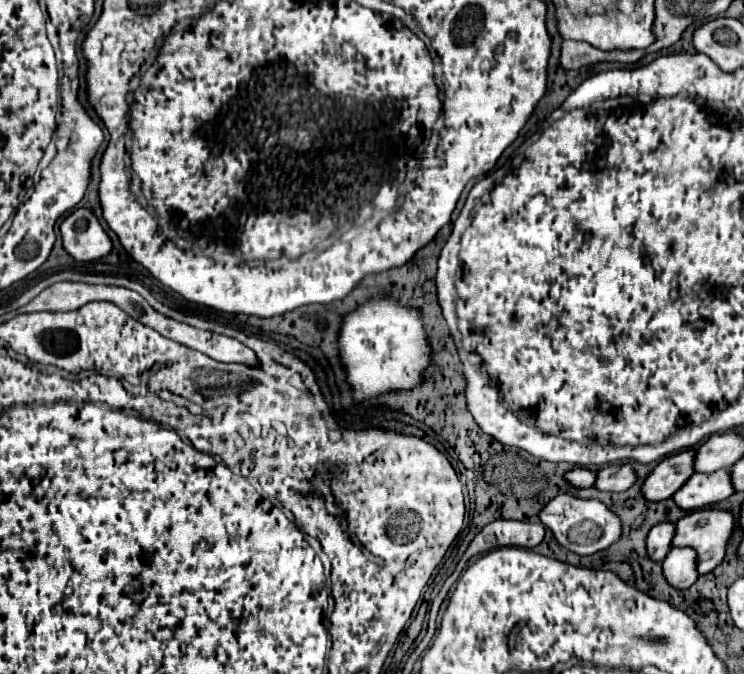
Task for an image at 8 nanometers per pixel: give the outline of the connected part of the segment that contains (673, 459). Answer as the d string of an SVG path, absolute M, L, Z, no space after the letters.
M684 450L658 462L642 484L642 496L648 502L660 502L670 498L694 474L692 462L694 450Z

